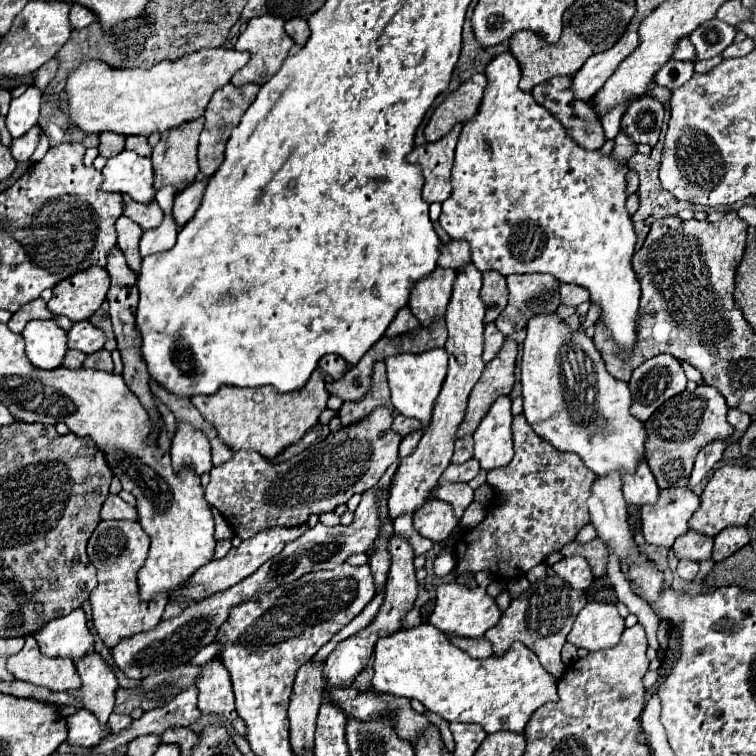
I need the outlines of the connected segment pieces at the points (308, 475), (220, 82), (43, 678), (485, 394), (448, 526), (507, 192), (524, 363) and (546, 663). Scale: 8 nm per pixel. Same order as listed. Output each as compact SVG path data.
M379 408L365 420L339 430L337 434L307 448L305 452L297 454L295 458L291 458L287 462L279 462L279 464L273 464L255 452L235 452L229 462L225 462L223 466L217 466L209 472L211 482L205 488L205 498L211 506L215 506L227 518L227 522L233 526L235 534L243 540L251 538L253 534L257 534L261 530L273 528L273 526L305 524L311 514L335 510L337 504L347 502L353 494L363 494L365 490L375 486L377 480L387 470L387 466L399 458L397 446L399 446L401 438L391 432L391 422L393 422L391 410Z
M211 48L199 50L175 62L159 62L149 70L141 68L111 68L103 60L89 60L81 62L75 70L71 70L65 78L65 94L67 94L67 116L69 124L83 130L83 132L115 132L123 136L151 136L153 132L163 134L169 128L181 126L185 122L197 120L203 116L205 106L209 104L215 90L229 84L231 76L241 70L249 62L251 54L237 52L235 48Z
M27 636L23 650L7 660L7 670L17 680L49 688L51 692L75 692L81 686L73 662L69 658L43 656L33 636Z
M507 338L501 346L501 352L485 366L483 376L471 390L465 418L459 424L455 438L463 438L471 434L477 428L479 420L485 416L485 410L495 402L495 398L501 394L509 394L509 390L515 384L515 376L513 376L515 356L517 356L517 344Z
M431 500L425 502L419 510L415 510L413 526L421 536L433 542L441 542L453 532L453 528L457 526L457 518L451 506L447 506L447 502Z
M509 52L489 62L485 98L475 118L463 126L457 142L451 172L453 192L443 202L439 224L453 240L461 238L471 244L471 262L481 272L497 270L503 276L549 272L559 282L587 288L589 302L601 310L599 320L621 348L621 354L629 354L637 344L641 288L631 268L637 236L625 210L627 166L619 166L611 156L577 146L565 134L561 122L517 86L517 70L519 64Z
M557 314L535 316L527 324L527 338L523 342L521 358L521 396L523 414L533 428L533 432L545 438L561 452L577 454L597 476L607 476L611 472L631 474L647 456L647 430L641 420L631 414L631 392L621 380L615 380L597 352L591 338L585 332L571 332Z
M547 572L545 580L533 582L525 594L521 594L511 602L511 606L503 612L501 620L485 632L485 638L493 644L495 656L503 656L513 642L517 640L523 642L527 648L531 648L537 654L541 666L549 674L559 678L565 672L565 664L561 660L561 648L567 640L575 616L585 606L585 602L587 600L583 590L571 588L555 572Z

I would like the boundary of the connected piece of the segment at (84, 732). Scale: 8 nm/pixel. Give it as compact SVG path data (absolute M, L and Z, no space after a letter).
M77 710L75 714L65 716L63 720L67 724L67 740L65 742L73 744L73 746L91 748L109 734L109 726L101 728L97 718L87 710Z

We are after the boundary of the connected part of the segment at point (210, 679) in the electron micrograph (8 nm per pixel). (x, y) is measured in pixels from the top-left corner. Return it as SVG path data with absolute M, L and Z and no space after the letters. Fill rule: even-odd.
M219 658L203 666L203 674L199 674L197 678L197 688L199 688L199 710L203 714L215 714L223 718L225 722L231 724L231 728L239 736L247 734L245 722L239 718L235 710L235 698L233 698L229 672Z

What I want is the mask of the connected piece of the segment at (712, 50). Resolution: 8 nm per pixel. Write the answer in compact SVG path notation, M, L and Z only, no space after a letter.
M719 18L703 22L691 36L689 40L693 42L697 50L697 60L707 60L717 54L721 54L735 38L735 28L721 22Z

